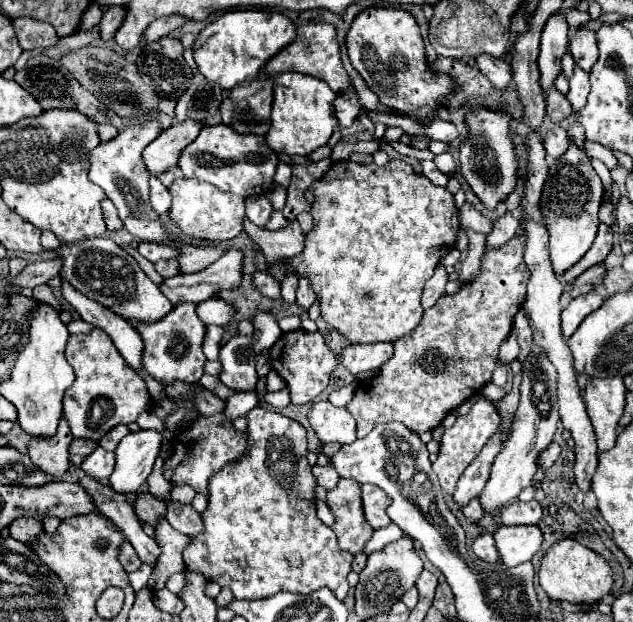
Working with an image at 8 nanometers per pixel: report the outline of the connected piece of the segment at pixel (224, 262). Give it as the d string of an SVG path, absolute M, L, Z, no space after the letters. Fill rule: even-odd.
M229 248L215 264L191 274L163 280L163 294L177 306L181 302L203 302L219 290L237 290L243 282L243 250Z

